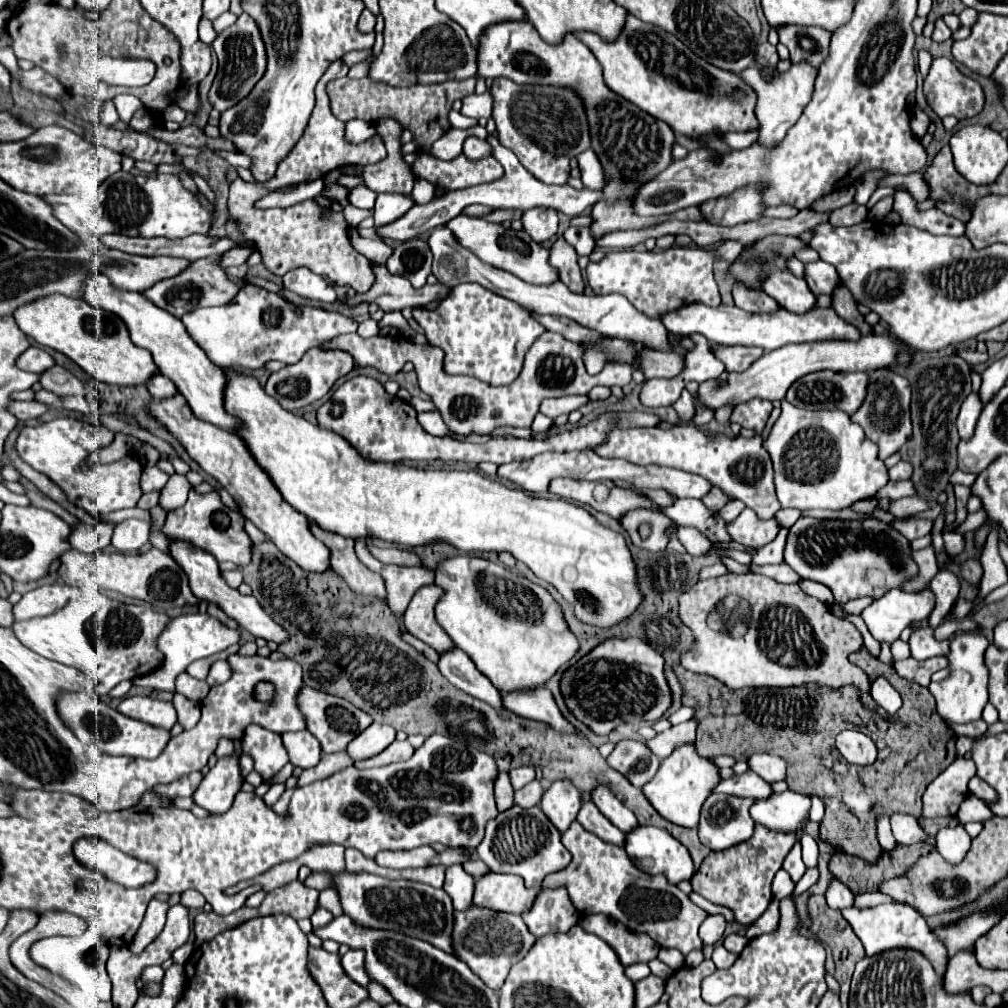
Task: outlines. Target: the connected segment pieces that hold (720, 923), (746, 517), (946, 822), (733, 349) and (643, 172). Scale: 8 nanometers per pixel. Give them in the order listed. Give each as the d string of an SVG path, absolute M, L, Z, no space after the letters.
M713 914L713 916L707 916L699 928L699 936L705 944L713 946L717 944L721 938L723 938L723 932L725 932L725 918L721 914Z
M745 508L733 522L727 524L727 532L735 542L753 546L753 548L761 548L773 542L779 530L781 530L781 524L777 522L777 518L759 520L757 514L749 508Z
M951 816L951 818L921 818L921 828L925 830L925 834L937 834L937 830L941 828L941 826L953 826L953 824L957 824L955 822L955 816Z
M715 344L715 356L725 364L727 372L743 372L743 370L747 370L761 354L763 354L761 348Z
M501 22L485 30L479 50L481 52L477 54L477 74L483 78L509 78L517 84L561 86L573 90L577 98L583 98L589 122L591 150L597 154L607 176L607 184L601 188L605 198L597 202L597 206L593 206L591 210L593 222L589 230L593 240L613 230L643 230L667 220L703 220L703 212L697 206L663 216L633 214L629 198L637 194L637 186L643 186L645 182L649 182L649 178L655 178L673 162L671 150L675 144L675 134L665 122L653 118L651 114L633 106L633 102L609 90L609 86L603 80L601 64L581 40L569 34L565 36L563 44L553 46L547 44L529 22Z

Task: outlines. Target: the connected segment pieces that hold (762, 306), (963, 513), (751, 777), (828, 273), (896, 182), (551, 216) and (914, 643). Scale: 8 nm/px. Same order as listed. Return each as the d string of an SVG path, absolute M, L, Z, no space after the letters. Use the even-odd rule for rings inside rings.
M735 284L733 286L733 300L735 306L745 310L745 312L777 312L781 306L777 306L775 298L769 298L769 294L765 294L763 290L749 290L743 284Z
M954 485L954 493L956 497L956 519L949 526L944 526L943 533L954 530L967 517L966 504L971 496L971 488L963 485Z
M745 772L741 776L733 776L729 780L721 780L719 786L713 792L723 792L731 796L747 796L747 798L769 798L773 794L773 788L759 778L755 772Z
M821 260L805 266L805 280L815 296L833 296L833 290L837 290L837 284L841 284L837 270Z
M923 172L908 175L890 174L881 178L878 185L890 187L901 186L901 188L905 188L917 202L929 200L929 194L931 194L931 192L929 192L931 188L929 188L929 184L927 184Z
M545 208L525 210L521 214L523 232L527 232L535 242L545 242L557 232L557 212Z
M929 618L925 622L913 622L913 632L909 638L911 656L915 660L927 660L933 656L947 656L949 654L949 640L937 640L933 628L929 626Z

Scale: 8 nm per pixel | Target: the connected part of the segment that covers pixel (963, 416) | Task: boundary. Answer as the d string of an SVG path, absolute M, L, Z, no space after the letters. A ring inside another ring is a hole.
M969 394L965 398L965 402L961 404L961 412L959 412L959 418L957 418L957 428L959 428L961 440L969 440L973 436L981 408L983 408L983 404L979 402L977 394Z

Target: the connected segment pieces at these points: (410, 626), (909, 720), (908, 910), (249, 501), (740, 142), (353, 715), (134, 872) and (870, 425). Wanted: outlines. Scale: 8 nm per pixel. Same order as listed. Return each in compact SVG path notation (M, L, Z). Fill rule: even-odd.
M427 584L417 590L413 596L407 612L405 612L405 628L425 644L433 646L437 654L441 650L453 650L453 640L441 630L441 626L435 620L435 606L441 600L443 590L437 584Z
M865 648L851 654L851 662L863 668L871 680L881 674L897 688L903 698L901 720L897 724L887 724L877 714L865 710L853 686L841 690L817 688L815 684L789 690L729 690L715 678L689 672L683 666L675 666L675 672L685 688L683 704L693 706L699 720L697 752L701 756L715 758L727 754L735 760L749 760L753 752L781 756L787 762L785 782L789 788L801 794L817 794L825 804L821 838L831 846L839 844L845 854L857 854L865 862L877 862L883 850L877 842L877 818L881 814L921 814L921 798L927 784L957 758L957 736L939 718L935 698L925 686L903 680L893 666L869 656ZM845 728L859 728L877 744L879 758L873 764L853 766L837 752L835 736Z
M883 904L883 906L869 908L869 910L845 908L843 918L851 924L851 928L857 934L857 938L861 940L867 956L873 956L873 954L879 954L879 952L885 952L885 950L895 950L895 948L921 950L921 954L925 954L925 958L929 958L929 962L933 962L933 968L937 970L937 974L941 974L941 978L945 976L947 962L949 962L945 944L939 942L937 934L929 928L925 918L917 910L913 910L911 906Z
M181 394L167 400L153 400L149 404L149 412L157 420L161 420L175 438L179 438L189 456L207 474L219 480L219 484L233 496L239 512L247 520L251 520L287 558L297 562L297 566L305 568L305 572L323 572L331 568L331 550L325 548L325 544L313 536L309 528L309 518L285 502L269 474L255 462L243 438L195 418Z
M729 132L729 134L723 134L723 136L719 136L719 140L721 142L725 142L727 146L731 146L731 148L745 148L745 146L749 146L749 144L753 144L755 142L755 138L757 138L759 134L755 132L751 132L751 134L745 134L745 132Z
M303 686L301 694L297 694L297 706L305 718L307 730L319 740L323 752L345 750L347 744L373 722L367 712L355 708L351 702L337 698L337 696L331 696L331 694L325 694L321 690L313 690L309 686Z
M99 838L79 840L73 846L73 852L81 864L101 872L105 878L125 888L139 888L155 878L155 870L151 864L137 862L137 858L123 854L121 850L109 846Z
M889 366L869 372L869 390L867 390L865 402L861 404L861 408L851 418L855 422L859 422L861 428L865 430L867 438L873 440L879 446L879 458L881 460L885 460L887 456L899 452L899 448L913 434L909 402L911 402L911 386L901 374L897 374Z

